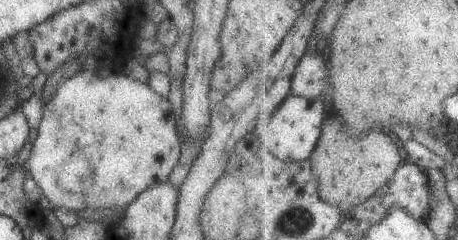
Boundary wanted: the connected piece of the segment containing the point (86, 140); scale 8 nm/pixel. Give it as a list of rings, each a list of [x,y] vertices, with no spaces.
[[[101,68],[101,70],[83,69],[70,79],[59,84],[54,97],[45,104],[38,135],[31,149],[30,157],[26,161],[25,169],[31,172],[32,178],[55,208],[67,208],[67,210],[75,210],[77,212],[81,212],[83,208],[123,209],[128,204],[131,204],[138,194],[147,189],[153,189],[159,183],[168,182],[169,174],[173,172],[173,168],[179,162],[181,143],[176,125],[176,116],[168,98],[159,96],[146,82],[133,79],[131,74],[126,75],[125,72],[118,74],[117,72],[111,72],[109,68]]]

